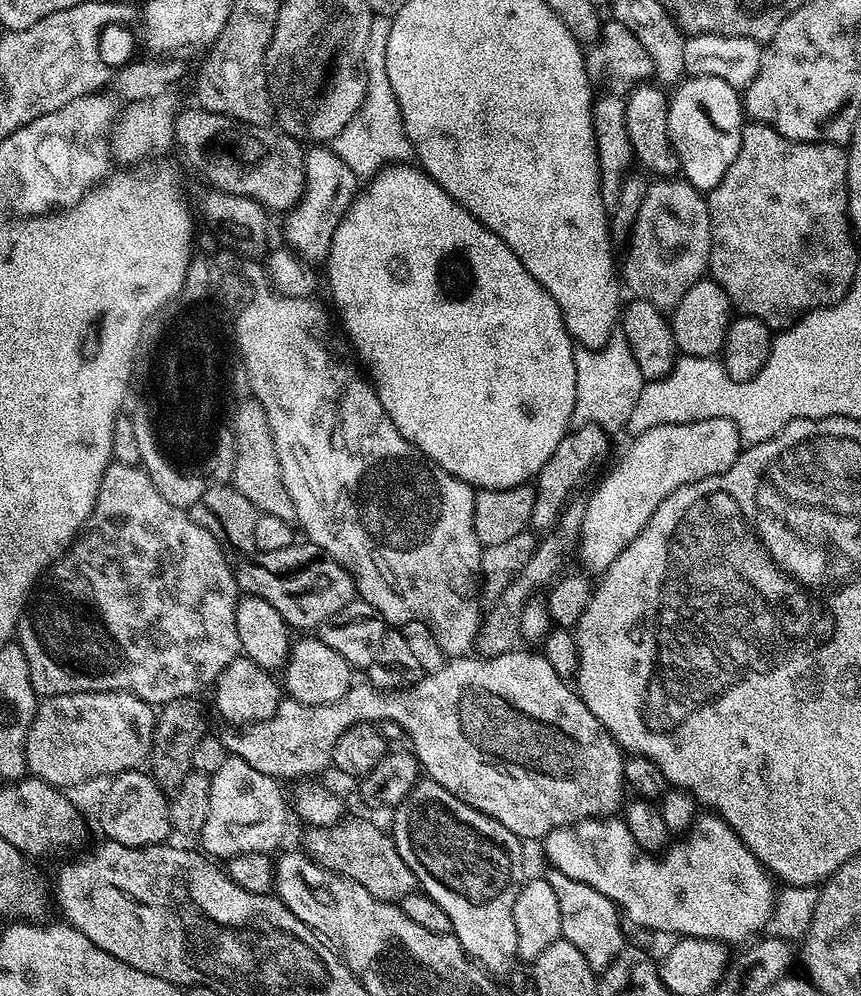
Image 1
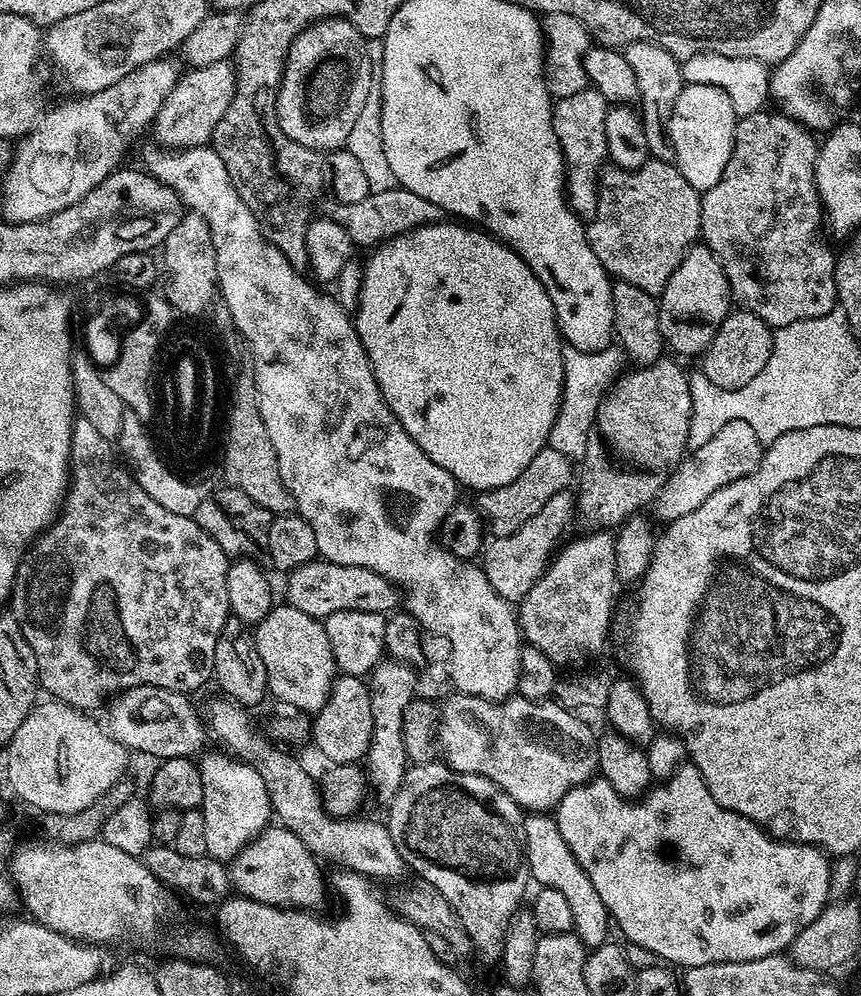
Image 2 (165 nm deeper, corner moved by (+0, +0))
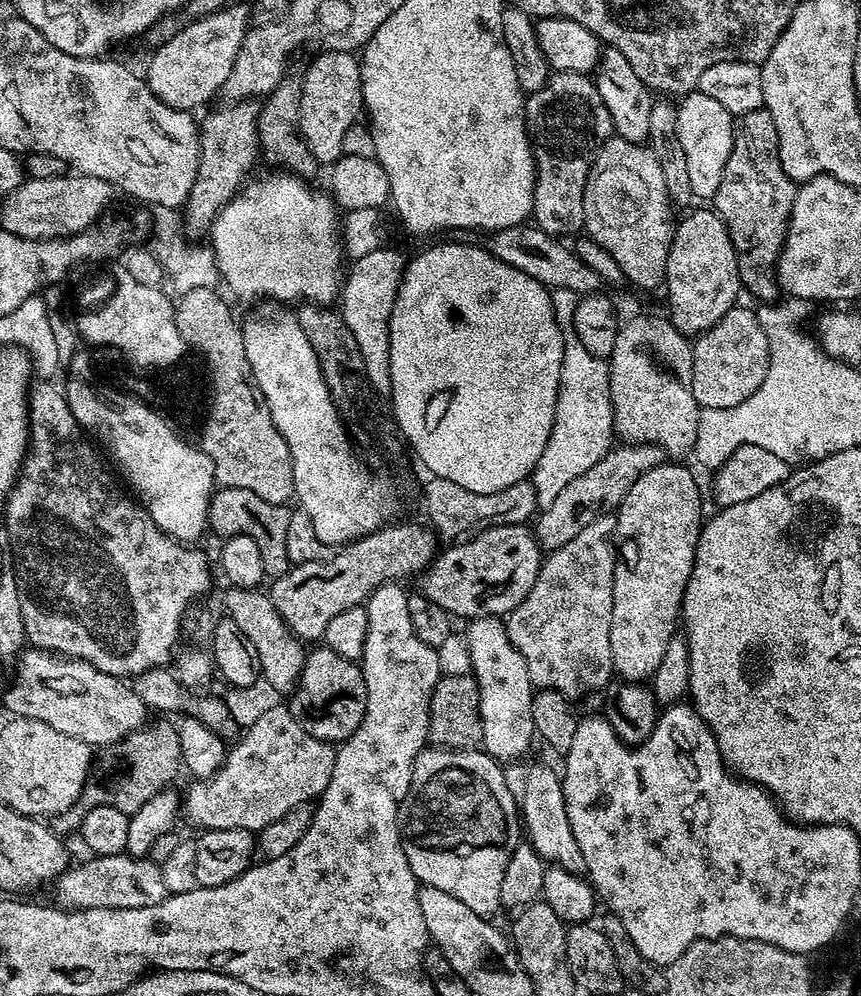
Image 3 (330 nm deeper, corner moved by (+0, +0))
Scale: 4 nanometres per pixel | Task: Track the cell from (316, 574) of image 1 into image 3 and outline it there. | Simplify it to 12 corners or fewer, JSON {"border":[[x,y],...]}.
{"border":[[528,524],[439,553],[419,591],[452,618],[507,617],[542,549]]}

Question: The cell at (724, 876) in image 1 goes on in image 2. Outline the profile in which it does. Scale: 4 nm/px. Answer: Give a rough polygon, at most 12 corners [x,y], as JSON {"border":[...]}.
{"border":[[698,766],[554,809],[623,939],[684,970],[791,949],[821,849]]}

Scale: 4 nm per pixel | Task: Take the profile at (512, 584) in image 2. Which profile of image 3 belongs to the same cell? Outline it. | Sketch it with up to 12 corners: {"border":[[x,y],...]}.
{"border":[[621,443],[535,517],[545,553],[613,515],[659,444]]}

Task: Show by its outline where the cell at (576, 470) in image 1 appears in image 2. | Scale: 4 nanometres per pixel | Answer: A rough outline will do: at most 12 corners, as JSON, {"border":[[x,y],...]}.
{"border":[[546,446],[474,504],[493,537],[514,534],[573,483],[573,461]]}

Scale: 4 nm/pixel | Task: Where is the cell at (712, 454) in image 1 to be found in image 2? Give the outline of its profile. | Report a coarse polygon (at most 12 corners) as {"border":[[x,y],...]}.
{"border":[[726,422],[677,463],[653,501],[671,522],[752,473],[764,445]]}

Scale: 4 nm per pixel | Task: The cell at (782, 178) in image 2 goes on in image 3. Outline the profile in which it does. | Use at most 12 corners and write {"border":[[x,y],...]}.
{"border":[[766,109],[734,124],[714,211],[743,291],[782,292],[797,181]]}

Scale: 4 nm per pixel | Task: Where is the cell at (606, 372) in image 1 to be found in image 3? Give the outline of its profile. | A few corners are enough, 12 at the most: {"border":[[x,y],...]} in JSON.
{"border":[[576,293],[550,295],[564,349],[554,426],[530,477],[549,508],[614,447],[608,365]]}

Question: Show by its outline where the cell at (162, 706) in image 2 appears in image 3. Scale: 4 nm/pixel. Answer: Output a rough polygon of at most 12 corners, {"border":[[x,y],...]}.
{"border":[[29,647],[4,692],[13,717],[90,746],[150,709],[131,683]]}

